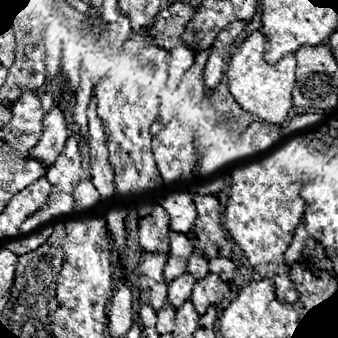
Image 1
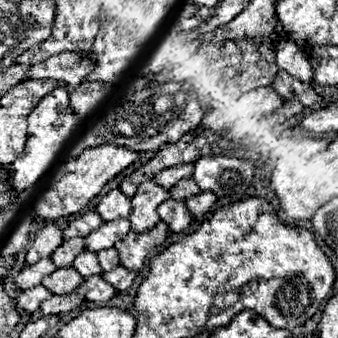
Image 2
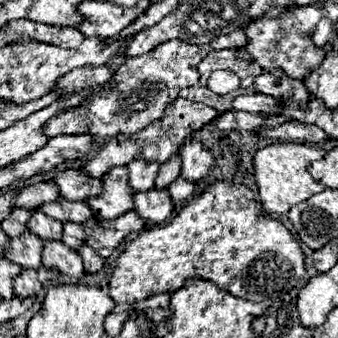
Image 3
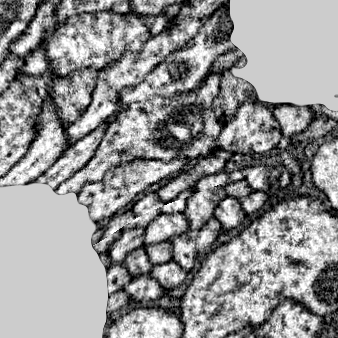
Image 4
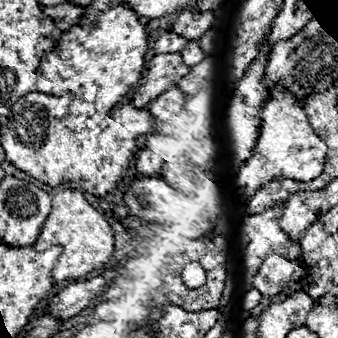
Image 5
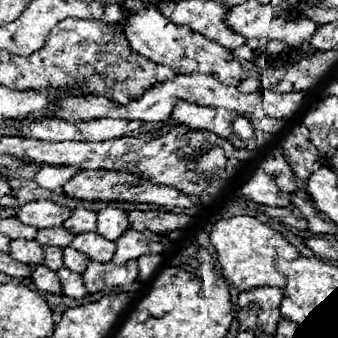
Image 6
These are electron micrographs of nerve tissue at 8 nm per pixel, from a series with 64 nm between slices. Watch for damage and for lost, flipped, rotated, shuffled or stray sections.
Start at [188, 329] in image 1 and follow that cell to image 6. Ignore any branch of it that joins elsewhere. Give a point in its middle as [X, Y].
[29, 253]

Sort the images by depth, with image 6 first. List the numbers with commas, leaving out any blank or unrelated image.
6, 4, 2, 5, 3, 1

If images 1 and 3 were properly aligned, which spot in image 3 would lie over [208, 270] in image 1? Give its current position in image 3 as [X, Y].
[76, 244]

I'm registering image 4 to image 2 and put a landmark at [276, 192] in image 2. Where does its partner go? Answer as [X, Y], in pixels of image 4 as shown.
[320, 187]

